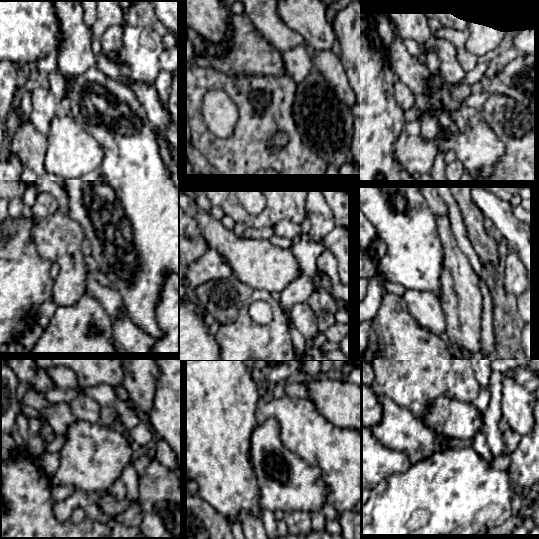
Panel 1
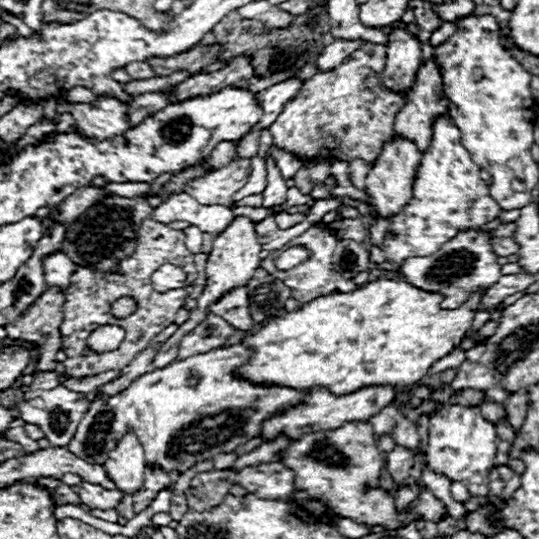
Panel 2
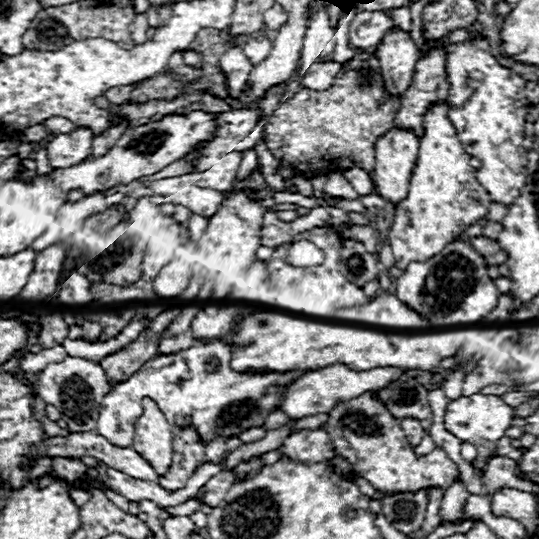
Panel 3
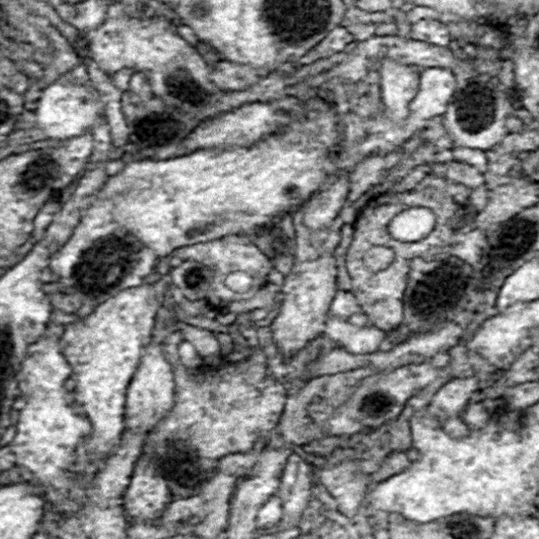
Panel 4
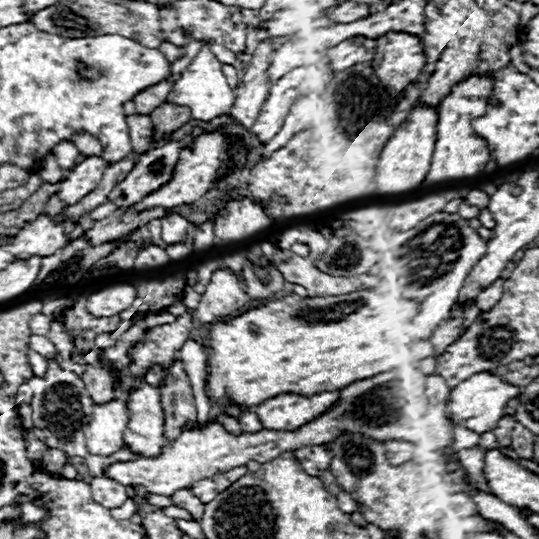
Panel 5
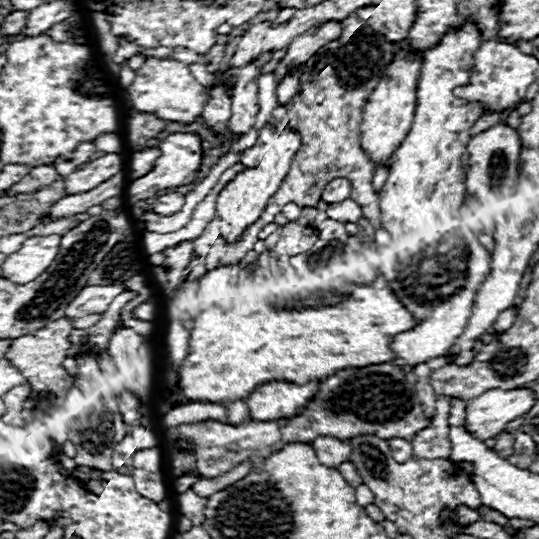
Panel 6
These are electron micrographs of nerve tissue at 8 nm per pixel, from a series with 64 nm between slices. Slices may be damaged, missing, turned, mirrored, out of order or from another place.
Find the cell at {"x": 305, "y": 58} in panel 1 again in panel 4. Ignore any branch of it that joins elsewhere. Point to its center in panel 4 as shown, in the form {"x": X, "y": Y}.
{"x": 468, "y": 246}

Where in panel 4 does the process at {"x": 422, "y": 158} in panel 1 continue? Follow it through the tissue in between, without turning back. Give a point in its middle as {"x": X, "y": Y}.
{"x": 448, "y": 401}

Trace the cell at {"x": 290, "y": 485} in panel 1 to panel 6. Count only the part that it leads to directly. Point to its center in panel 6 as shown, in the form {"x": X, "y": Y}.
{"x": 436, "y": 272}

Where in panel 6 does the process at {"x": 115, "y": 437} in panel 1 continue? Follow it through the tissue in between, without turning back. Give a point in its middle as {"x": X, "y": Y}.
{"x": 489, "y": 413}

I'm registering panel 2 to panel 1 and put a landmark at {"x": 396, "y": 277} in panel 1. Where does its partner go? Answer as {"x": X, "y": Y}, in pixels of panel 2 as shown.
{"x": 254, "y": 130}

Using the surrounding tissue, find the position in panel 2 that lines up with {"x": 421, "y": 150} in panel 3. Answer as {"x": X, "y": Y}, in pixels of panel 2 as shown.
{"x": 426, "y": 154}

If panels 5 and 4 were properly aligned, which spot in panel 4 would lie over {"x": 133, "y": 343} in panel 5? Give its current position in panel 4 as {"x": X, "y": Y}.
{"x": 406, "y": 167}

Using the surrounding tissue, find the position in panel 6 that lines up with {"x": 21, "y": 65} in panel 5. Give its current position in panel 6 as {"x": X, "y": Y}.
{"x": 34, "y": 76}

